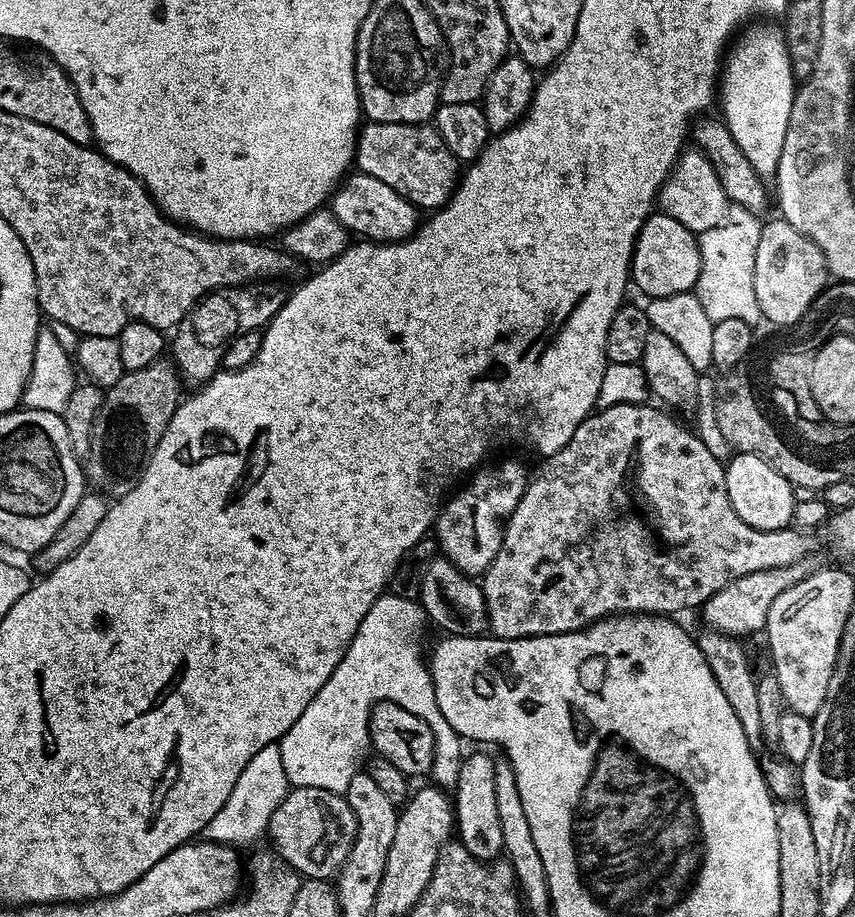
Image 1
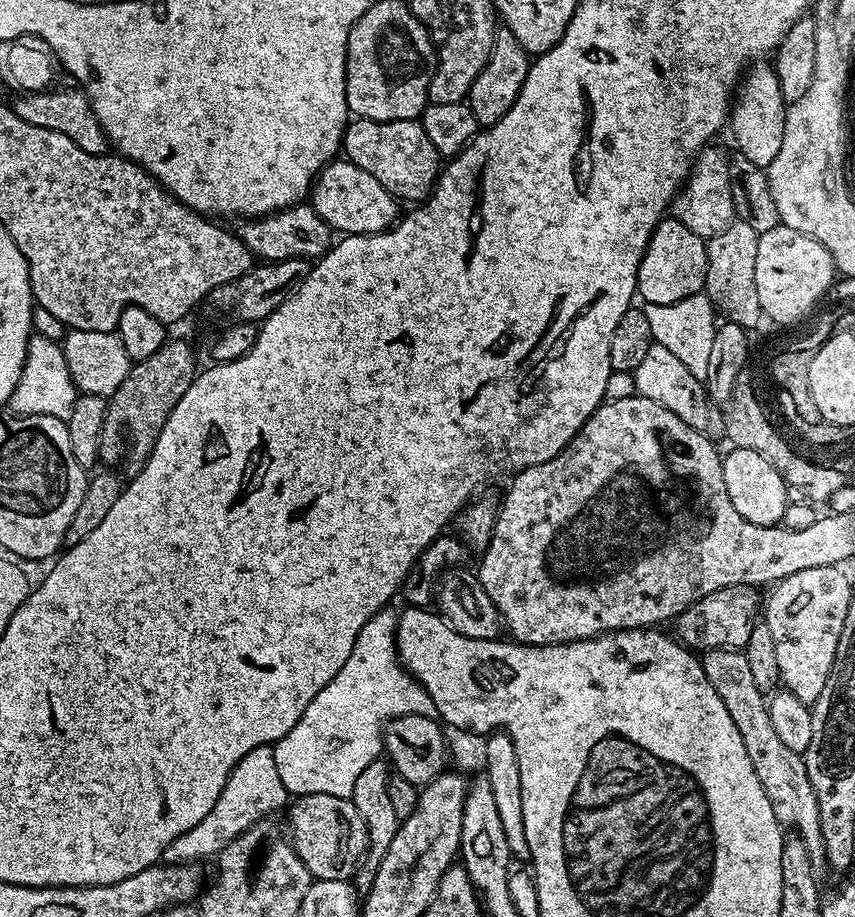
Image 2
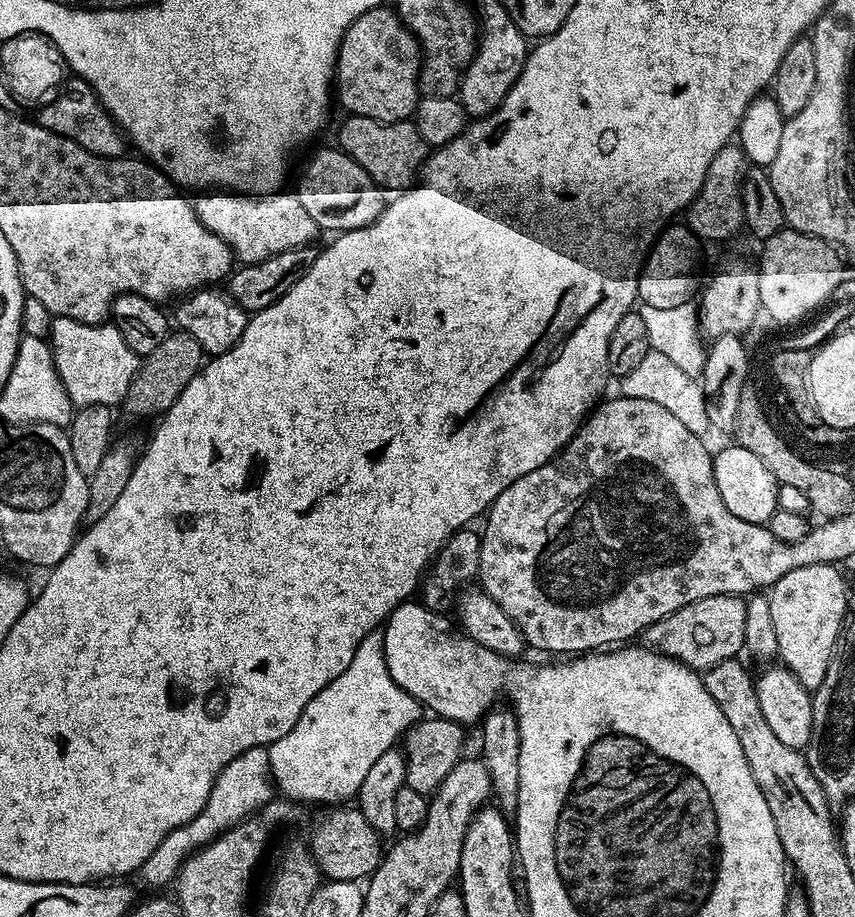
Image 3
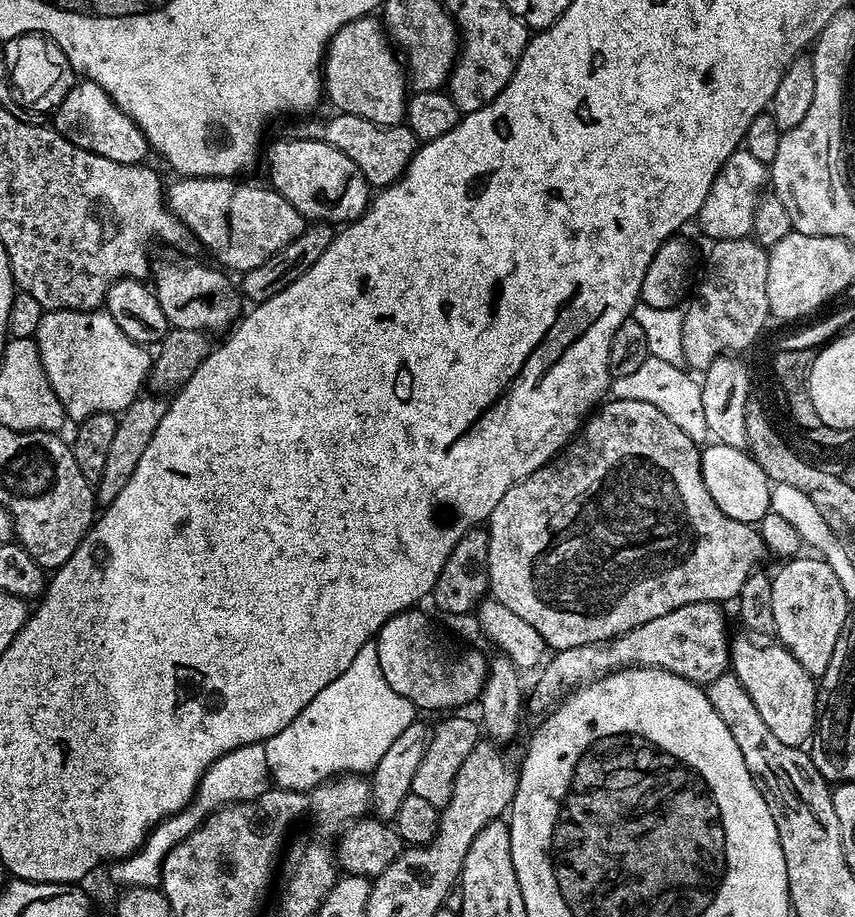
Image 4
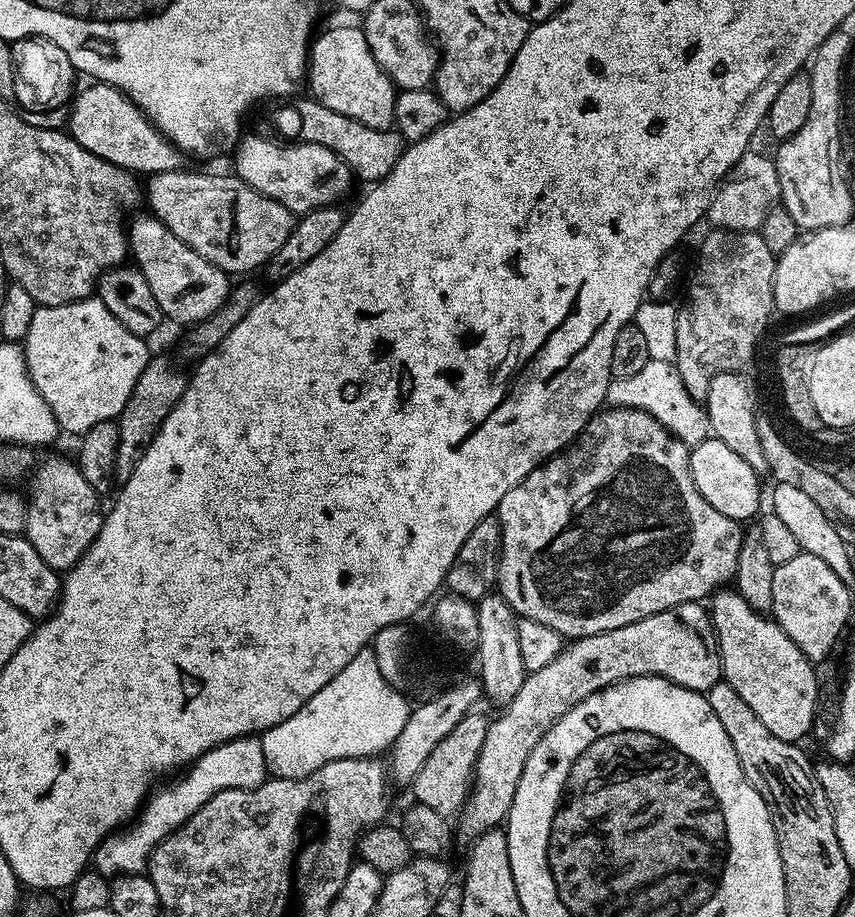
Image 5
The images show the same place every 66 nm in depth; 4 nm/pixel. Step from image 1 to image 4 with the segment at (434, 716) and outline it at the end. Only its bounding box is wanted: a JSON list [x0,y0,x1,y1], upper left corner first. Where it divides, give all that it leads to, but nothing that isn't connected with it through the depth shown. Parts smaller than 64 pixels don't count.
[264,643,417,792]

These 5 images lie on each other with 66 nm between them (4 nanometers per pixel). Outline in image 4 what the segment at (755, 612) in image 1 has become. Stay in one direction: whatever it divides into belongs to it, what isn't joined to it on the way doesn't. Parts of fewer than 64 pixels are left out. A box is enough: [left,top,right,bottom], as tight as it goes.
[527,602,730,714]

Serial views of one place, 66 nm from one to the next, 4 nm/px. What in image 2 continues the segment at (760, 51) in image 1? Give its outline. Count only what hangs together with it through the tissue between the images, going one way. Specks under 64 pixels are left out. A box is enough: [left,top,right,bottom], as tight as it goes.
[730,62,786,169]

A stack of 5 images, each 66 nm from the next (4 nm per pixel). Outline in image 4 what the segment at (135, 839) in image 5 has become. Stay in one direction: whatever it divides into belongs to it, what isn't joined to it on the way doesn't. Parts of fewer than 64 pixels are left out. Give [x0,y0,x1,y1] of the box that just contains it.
[107,744,270,889]

